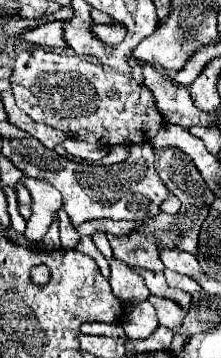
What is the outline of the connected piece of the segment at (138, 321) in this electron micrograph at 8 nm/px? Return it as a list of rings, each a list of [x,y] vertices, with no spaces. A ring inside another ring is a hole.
[[[141,301],[139,305],[133,305],[133,309],[129,311],[129,315],[125,315],[125,321],[123,321],[123,329],[125,329],[127,337],[131,337],[131,339],[149,337],[157,329],[157,325],[159,325],[159,321],[157,321],[155,309],[149,301]]]

